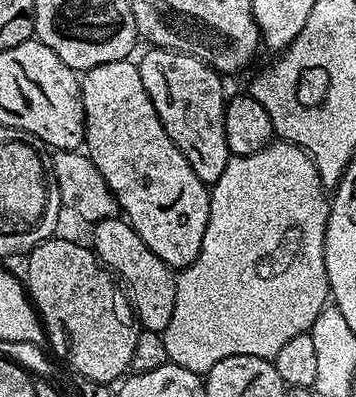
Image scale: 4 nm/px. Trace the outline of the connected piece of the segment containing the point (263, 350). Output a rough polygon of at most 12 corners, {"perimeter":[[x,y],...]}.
{"perimeter":[[303,148],[231,156],[167,361],[273,358],[331,299]]}

